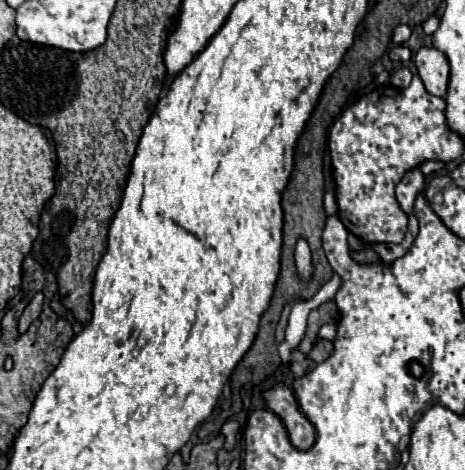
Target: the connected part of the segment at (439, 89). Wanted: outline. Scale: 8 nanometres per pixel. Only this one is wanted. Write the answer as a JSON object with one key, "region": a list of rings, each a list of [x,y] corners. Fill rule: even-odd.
{"region":[[[423,46],[415,54],[415,66],[427,92],[443,98],[447,94],[447,84],[449,84],[449,62],[445,54],[439,52],[437,48]]]}

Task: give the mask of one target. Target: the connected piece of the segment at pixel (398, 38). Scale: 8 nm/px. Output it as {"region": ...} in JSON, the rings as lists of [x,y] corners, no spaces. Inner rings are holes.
{"region":[[[399,25],[392,35],[392,42],[396,45],[405,43],[411,36],[412,30],[408,25]]]}

